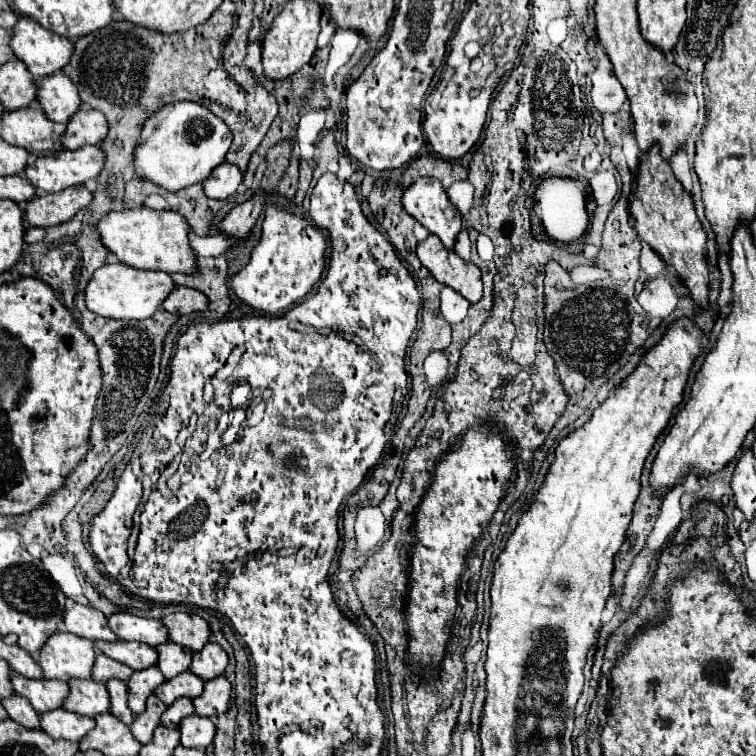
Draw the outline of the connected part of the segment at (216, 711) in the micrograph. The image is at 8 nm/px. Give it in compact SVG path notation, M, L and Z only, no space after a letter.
M225 676L205 682L205 694L193 700L197 714L207 718L217 718L225 714L229 710L229 702L231 702L231 684Z

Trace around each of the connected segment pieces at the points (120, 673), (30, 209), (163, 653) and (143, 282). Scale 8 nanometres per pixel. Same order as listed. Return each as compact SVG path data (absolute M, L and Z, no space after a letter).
M97 654L95 664L93 664L93 680L107 684L107 680L111 678L119 678L119 680L127 680L133 674L133 670L105 654Z
M85 186L65 188L57 194L43 194L27 204L25 220L31 226L41 226L41 228L57 226L69 222L79 210L89 206L91 200L93 192L89 192Z
M167 642L165 646L157 646L159 652L159 670L165 674L165 678L175 678L189 670L193 660L193 650L185 646L177 646L173 642Z
M105 264L95 270L93 278L85 288L85 304L91 312L101 314L105 318L121 318L121 320L145 320L157 312L163 300L175 288L173 278L167 272L159 270L137 270L127 264Z

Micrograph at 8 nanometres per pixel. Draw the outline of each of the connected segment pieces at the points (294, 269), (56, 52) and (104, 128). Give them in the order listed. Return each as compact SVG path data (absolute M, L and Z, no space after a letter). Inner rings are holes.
M267 204L263 234L251 252L249 264L233 276L233 294L263 314L277 314L303 298L321 278L325 268L325 236L311 222L285 212L275 204Z
M21 16L13 28L11 48L15 56L27 64L27 70L35 80L61 72L75 50L69 38L45 30L39 22L27 16Z
M79 110L67 124L65 148L77 150L85 144L101 144L109 134L107 118L97 110Z

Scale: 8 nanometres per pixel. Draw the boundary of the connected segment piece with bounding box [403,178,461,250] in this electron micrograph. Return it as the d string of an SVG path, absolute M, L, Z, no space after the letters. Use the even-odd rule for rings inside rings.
M419 178L405 190L403 206L431 234L439 236L447 250L453 250L457 234L461 232L461 214L449 202L441 182Z

